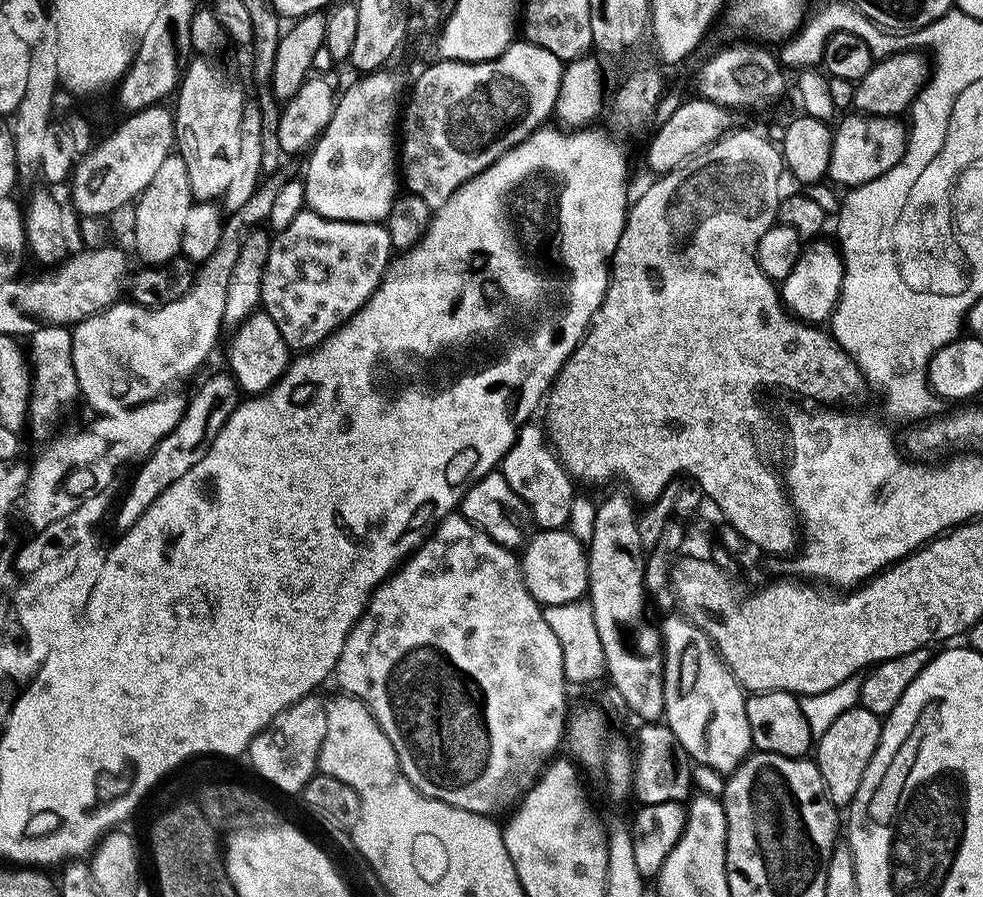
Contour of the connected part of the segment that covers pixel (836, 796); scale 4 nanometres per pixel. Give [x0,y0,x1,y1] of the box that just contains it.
[814,706,884,810]

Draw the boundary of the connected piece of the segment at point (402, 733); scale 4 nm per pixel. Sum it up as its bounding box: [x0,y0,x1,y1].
[334,514,568,818]

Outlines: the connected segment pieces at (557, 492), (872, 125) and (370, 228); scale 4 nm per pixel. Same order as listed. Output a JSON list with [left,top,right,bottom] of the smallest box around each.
[[502,422,577,532],[827,114,910,190],[262,210,394,354]]

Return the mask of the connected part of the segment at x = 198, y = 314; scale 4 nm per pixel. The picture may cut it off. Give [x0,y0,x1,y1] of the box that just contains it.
[72,298,229,417]

